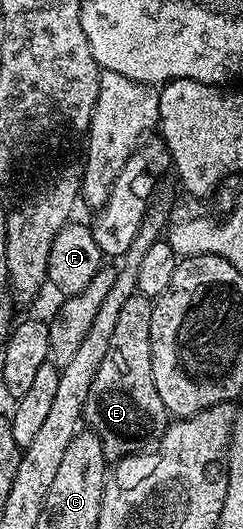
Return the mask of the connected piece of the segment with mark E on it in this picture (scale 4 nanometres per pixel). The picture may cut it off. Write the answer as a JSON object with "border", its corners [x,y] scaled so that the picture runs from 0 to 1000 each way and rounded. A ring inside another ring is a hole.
{"border":[[[543,556],[506,573],[440,673],[374,718],[374,741],[350,766],[346,803],[407,824],[436,868],[494,870],[527,858],[593,853],[626,828],[658,830],[704,784],[638,733],[638,703],[621,696],[621,590],[630,571]]]}

